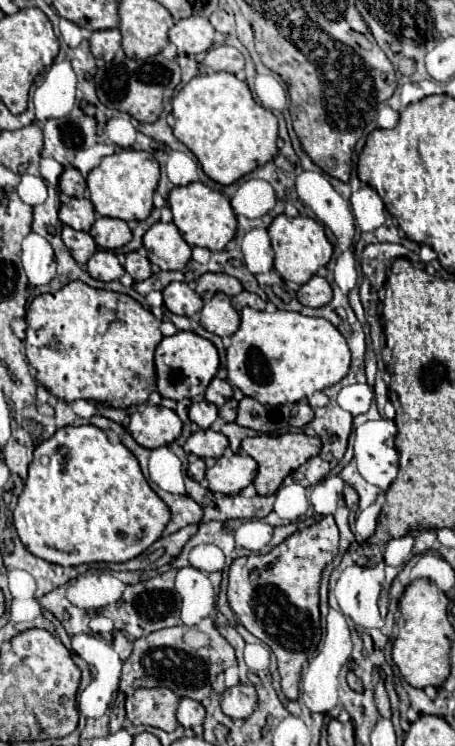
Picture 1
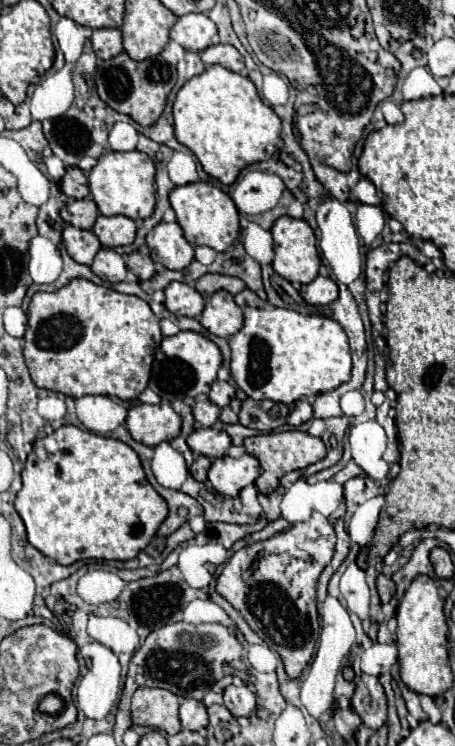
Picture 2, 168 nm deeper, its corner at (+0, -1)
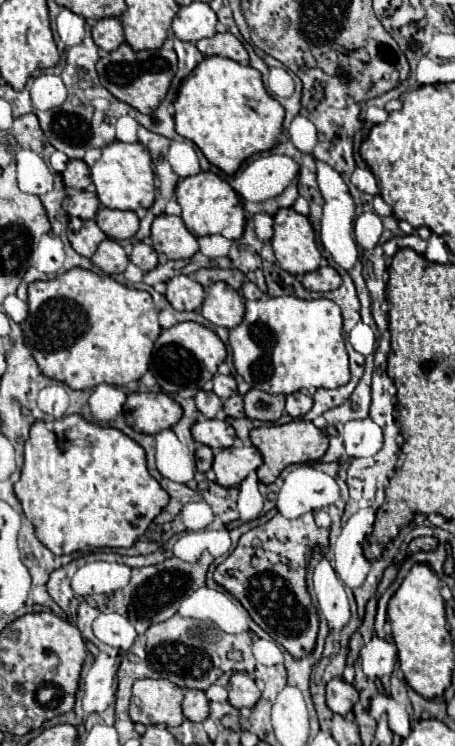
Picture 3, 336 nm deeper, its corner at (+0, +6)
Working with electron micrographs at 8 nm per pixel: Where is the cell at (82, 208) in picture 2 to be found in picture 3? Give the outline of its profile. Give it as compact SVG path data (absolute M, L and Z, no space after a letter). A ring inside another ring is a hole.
M78 191L72 197L66 197L62 207L68 215L72 217L80 217L80 219L94 219L96 211L98 211L98 195L92 191Z

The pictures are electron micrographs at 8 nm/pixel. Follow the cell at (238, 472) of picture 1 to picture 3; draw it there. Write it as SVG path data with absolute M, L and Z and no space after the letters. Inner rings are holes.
M252 445L242 447L228 447L214 453L214 473L216 483L222 487L236 487L246 475L262 465L262 455Z

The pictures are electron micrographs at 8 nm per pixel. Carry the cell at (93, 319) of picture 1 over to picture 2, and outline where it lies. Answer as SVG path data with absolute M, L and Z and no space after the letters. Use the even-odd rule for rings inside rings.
M76 278L56 292L36 292L28 306L28 328L24 334L24 358L30 376L38 388L62 392L70 398L88 394L116 396L120 400L136 400L148 386L154 352L162 342L158 318L150 306L138 298L120 294L112 288Z

